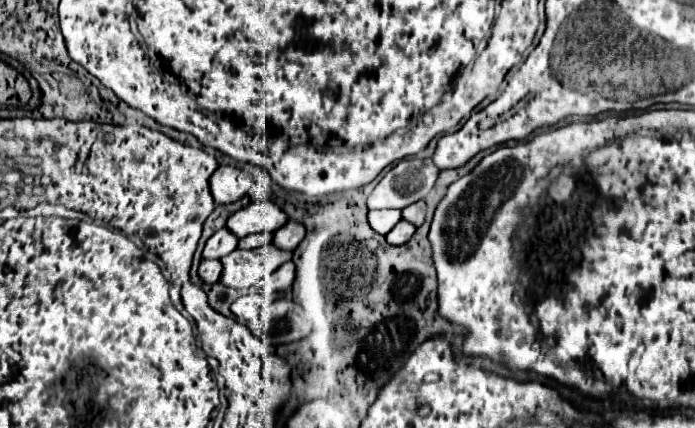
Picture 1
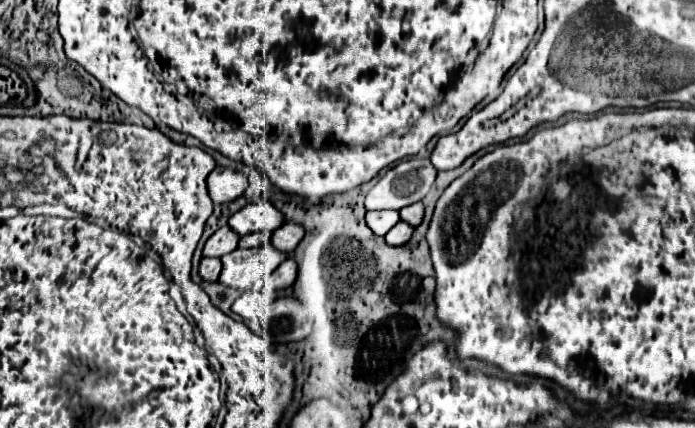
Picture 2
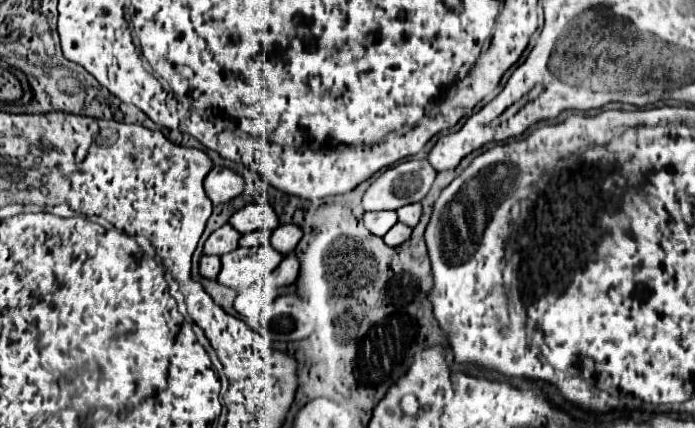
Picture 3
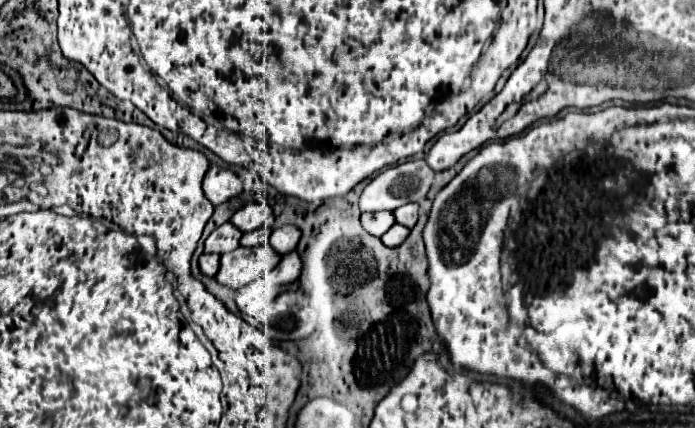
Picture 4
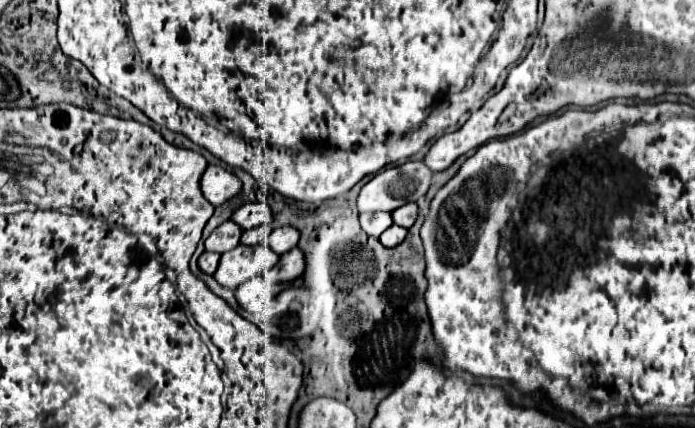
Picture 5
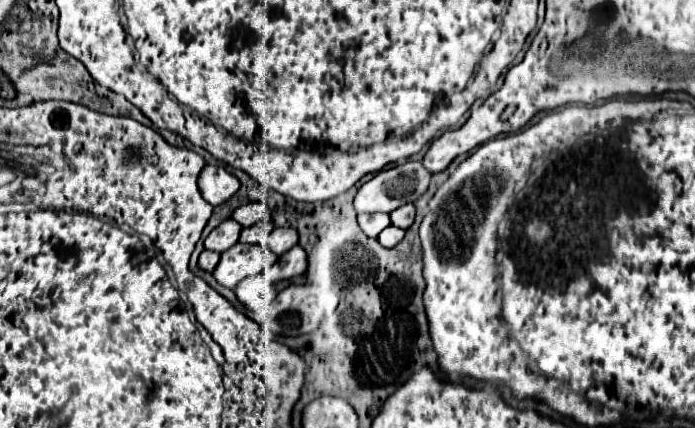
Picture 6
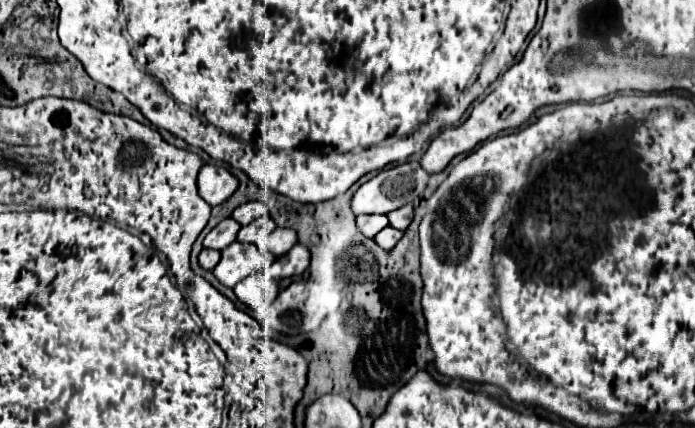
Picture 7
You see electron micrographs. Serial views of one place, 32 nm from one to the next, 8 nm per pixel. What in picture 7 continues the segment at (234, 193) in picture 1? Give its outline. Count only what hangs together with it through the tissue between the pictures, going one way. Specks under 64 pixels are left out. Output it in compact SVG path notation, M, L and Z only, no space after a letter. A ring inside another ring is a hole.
M204 164L198 174L198 190L200 196L210 204L218 206L226 202L238 188L238 180L222 166Z

